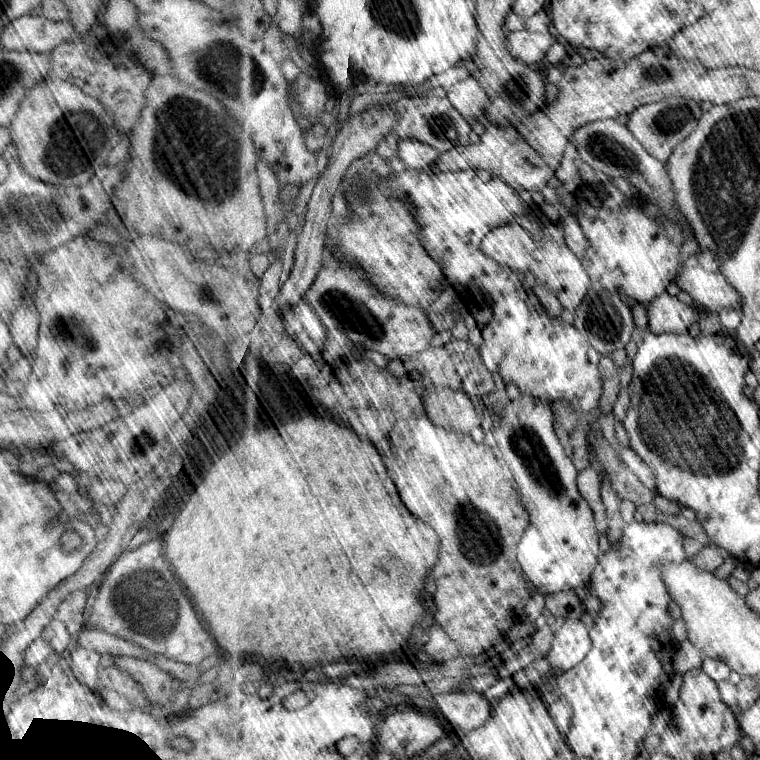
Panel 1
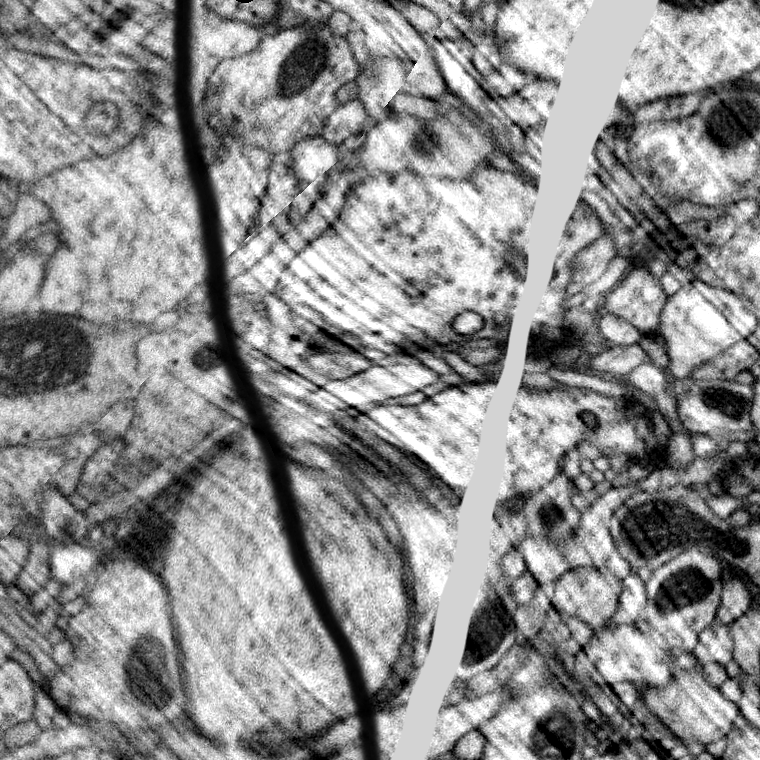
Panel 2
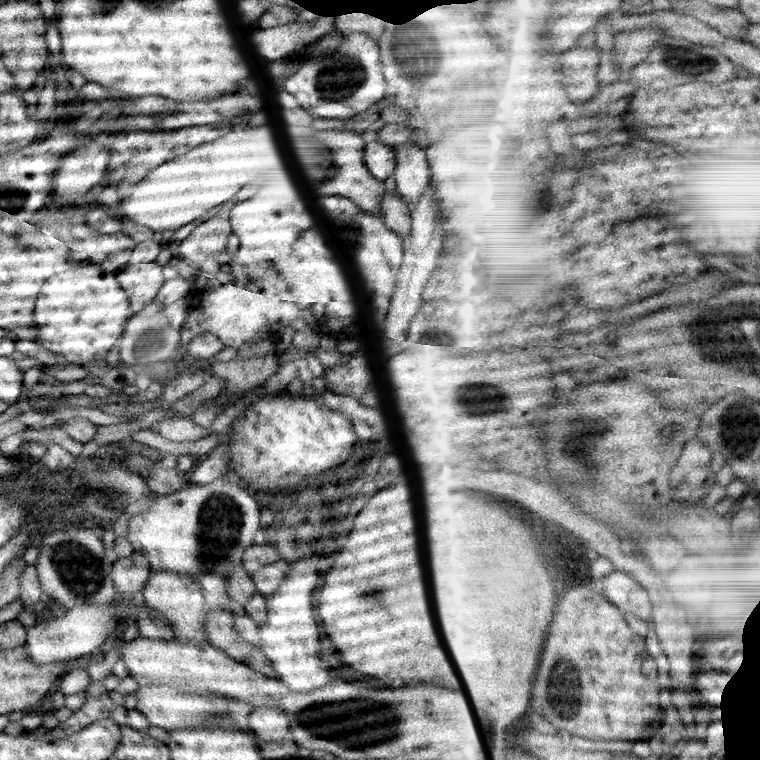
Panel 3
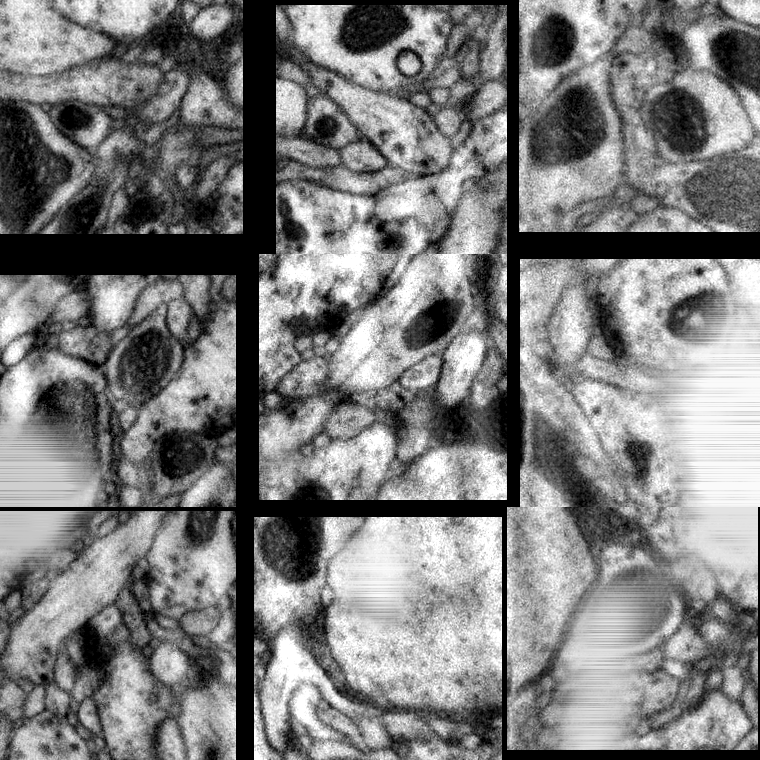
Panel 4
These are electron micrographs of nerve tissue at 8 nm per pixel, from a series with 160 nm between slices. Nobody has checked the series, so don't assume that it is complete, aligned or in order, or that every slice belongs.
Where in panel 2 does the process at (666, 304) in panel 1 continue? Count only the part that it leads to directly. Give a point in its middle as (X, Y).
(639, 299)

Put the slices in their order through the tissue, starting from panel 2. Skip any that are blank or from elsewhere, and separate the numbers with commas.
2, 3, 4, 1

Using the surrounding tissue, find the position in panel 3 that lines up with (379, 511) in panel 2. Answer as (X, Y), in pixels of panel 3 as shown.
(341, 540)

